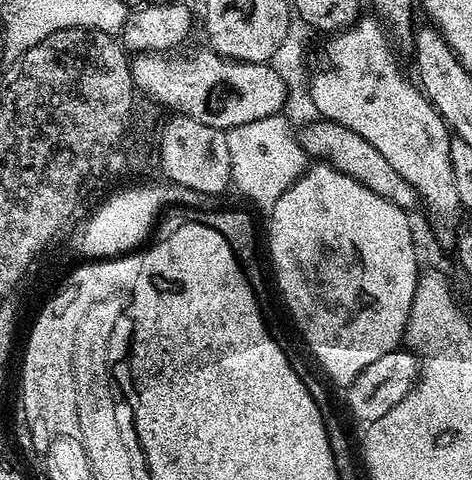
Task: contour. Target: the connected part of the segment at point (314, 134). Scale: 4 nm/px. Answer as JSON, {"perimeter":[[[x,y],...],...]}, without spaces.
{"perimeter":[[[318,118],[312,123],[301,126],[298,138],[305,156],[312,158],[313,155],[316,161],[323,161],[343,175],[348,175],[359,183],[365,183],[374,193],[378,193],[378,197],[390,201],[395,207],[412,209],[412,206],[417,206],[416,190],[400,176],[398,169],[394,169],[394,165],[390,165],[390,161],[386,161],[386,157],[382,157],[382,153],[378,153],[378,149],[374,149],[370,141],[354,133],[352,129],[346,129],[346,125]]]}

